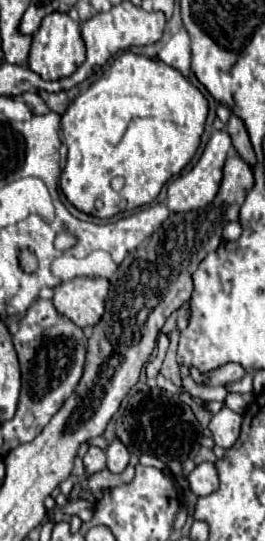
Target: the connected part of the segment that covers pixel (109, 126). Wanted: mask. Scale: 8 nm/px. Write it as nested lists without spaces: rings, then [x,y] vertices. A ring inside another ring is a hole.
[[[122,52],[82,96],[62,116],[62,132],[68,148],[66,168],[62,170],[60,188],[64,196],[84,214],[110,218],[120,212],[118,200],[126,200],[128,208],[140,208],[150,204],[160,188],[192,160],[204,132],[204,122],[208,116],[208,102],[204,94],[192,86],[178,70],[160,62],[158,58],[138,56],[132,52]],[[114,176],[124,176],[124,188],[114,192],[110,180]],[[102,200],[104,208],[96,210],[94,202]]]

